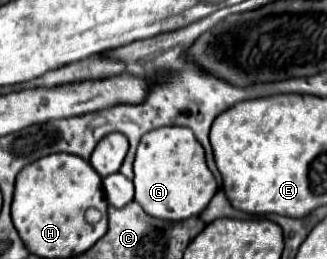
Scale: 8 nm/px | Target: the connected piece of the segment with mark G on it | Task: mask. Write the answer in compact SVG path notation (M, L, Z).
M184 126L156 128L142 136L134 160L134 186L134 200L148 214L174 222L198 216L218 190L216 180L206 166L204 148L194 138L192 130Z

